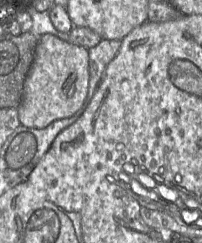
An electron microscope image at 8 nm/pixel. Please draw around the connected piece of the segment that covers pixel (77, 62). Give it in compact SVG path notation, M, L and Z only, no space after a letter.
M43 34L38 39L34 59L26 76L18 118L23 126L45 128L52 122L73 116L86 100L89 85L89 54L82 46Z

